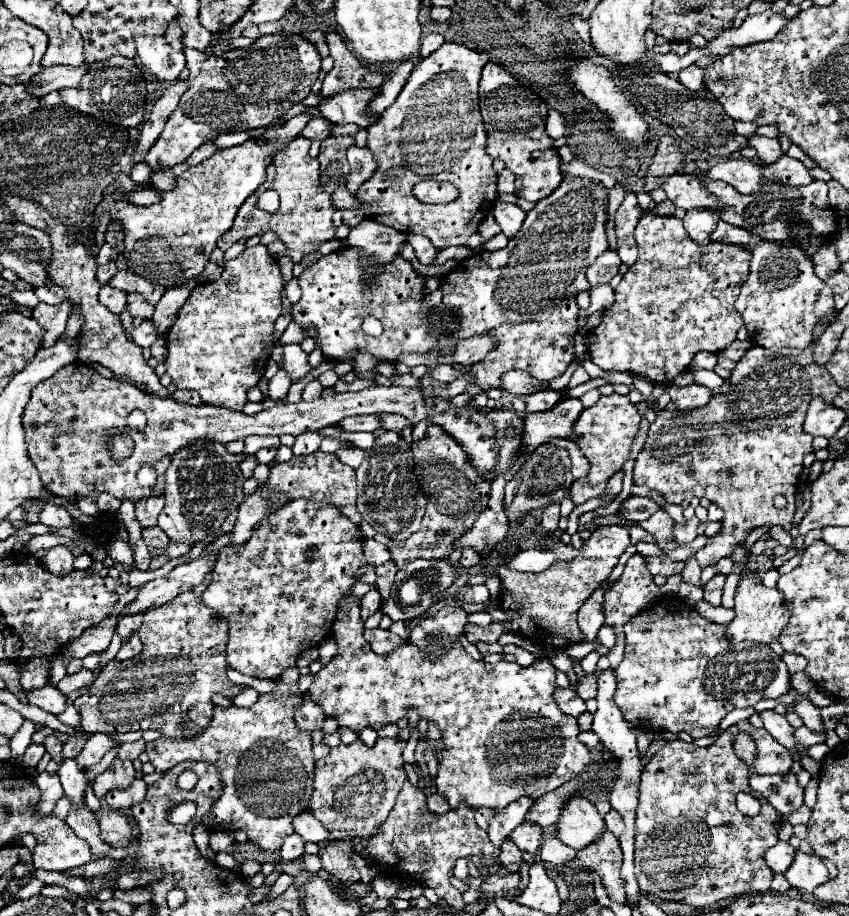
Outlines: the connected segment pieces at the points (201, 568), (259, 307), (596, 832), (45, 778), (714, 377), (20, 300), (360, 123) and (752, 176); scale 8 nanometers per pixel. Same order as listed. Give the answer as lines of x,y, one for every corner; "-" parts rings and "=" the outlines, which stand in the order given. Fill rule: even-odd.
218,552
200,556
200,558
196,558
196,560
188,562
188,564
176,566
170,572
170,576
156,578
156,580
144,584
138,590
136,598
124,608
122,616
146,612
146,610
152,610
152,608
160,608
166,602
170,602
172,598
176,598
178,594
192,590
194,586
204,582
206,574
210,574
214,570
216,558
218,558
=
264,244
246,248
234,260
224,262
224,270
218,280
198,284
192,290
186,304
180,308
174,326
166,336
168,356
164,360
164,366
174,386
200,392
204,404
242,410
246,404
248,390
256,386
264,376
264,368
270,358
270,350
274,346
272,344
274,322
282,310
280,292
282,292
282,274
278,262
270,256
=
572,794
556,822
556,836
562,844
580,850
594,842
606,830
604,818
596,806
582,794
=
48,772
38,774
36,786
40,788
40,808
36,808
36,814
52,814
52,808
64,794
58,774
48,774
=
702,368
694,370
694,382
712,390
718,390
724,384
724,380
714,370
702,370
=
14,290
12,292
12,300
16,304
22,304
22,306
28,306
28,308
36,308
40,304
38,296
34,294
34,290
=
346,90
340,96
332,96
330,102
320,102
318,110
324,118
338,126
356,124
358,128
368,128
376,122
376,118
368,118
368,114
364,114
364,106
368,106
368,98
372,98
372,94
376,94
376,90
=
722,160
704,174
704,182
722,180
734,186
740,194
756,194
762,176
762,166
752,160

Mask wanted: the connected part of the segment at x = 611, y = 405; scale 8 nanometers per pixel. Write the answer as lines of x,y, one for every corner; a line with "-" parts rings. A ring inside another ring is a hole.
610,394
610,396
602,396
598,400
596,406
584,410
574,426
574,434
576,434
576,444
580,446
582,454
590,460
590,474
584,480
576,480
570,486
570,496
574,500
574,504
584,504
586,500
600,496
606,488
606,482
612,478
612,474
616,470
622,468
622,464
628,460
630,454
630,446
634,442
634,436
638,432
640,426
640,414
636,404
632,404
628,400
628,396
620,396
620,394

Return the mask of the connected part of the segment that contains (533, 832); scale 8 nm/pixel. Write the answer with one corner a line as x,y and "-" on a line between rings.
520,824
512,834
510,834
510,840
522,850
522,852
528,852
528,854
536,854
540,844
542,844
542,828
534,826
534,824

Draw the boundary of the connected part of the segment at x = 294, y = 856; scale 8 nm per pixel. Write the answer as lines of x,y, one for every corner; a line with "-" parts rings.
290,834
290,838
284,840
280,848
282,860
298,860
304,854
304,840
298,838
298,834

